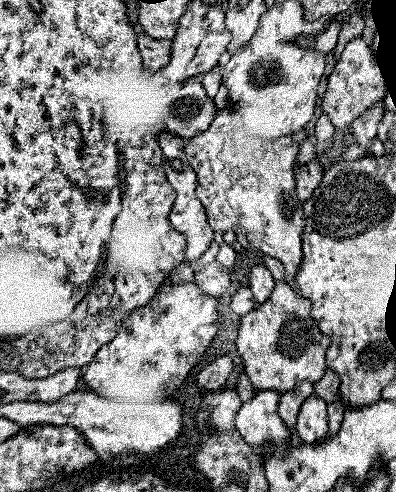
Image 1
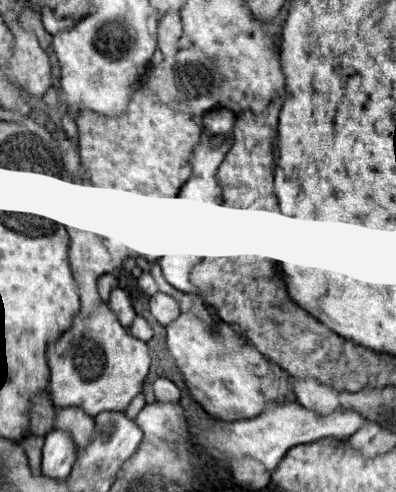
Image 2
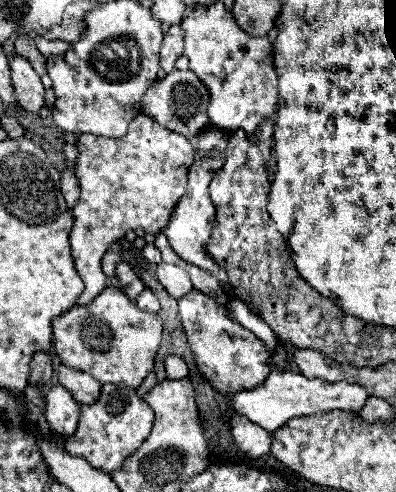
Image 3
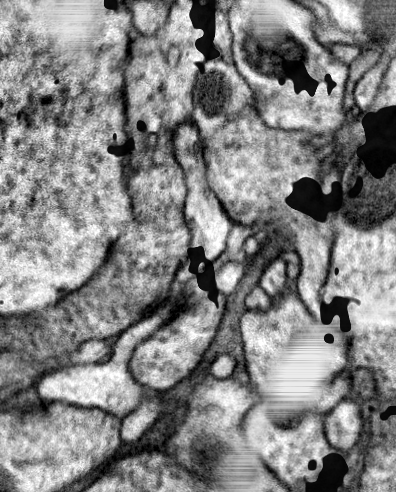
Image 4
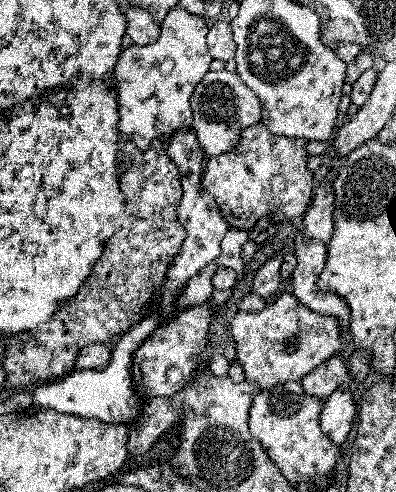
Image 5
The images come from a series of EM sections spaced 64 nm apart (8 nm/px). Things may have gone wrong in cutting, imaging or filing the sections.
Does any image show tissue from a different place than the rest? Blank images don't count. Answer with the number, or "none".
none

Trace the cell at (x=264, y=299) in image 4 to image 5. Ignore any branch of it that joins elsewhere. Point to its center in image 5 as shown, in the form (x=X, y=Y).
(x=252, y=303)

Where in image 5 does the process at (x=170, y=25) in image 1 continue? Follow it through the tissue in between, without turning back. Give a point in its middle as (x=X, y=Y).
(x=140, y=29)

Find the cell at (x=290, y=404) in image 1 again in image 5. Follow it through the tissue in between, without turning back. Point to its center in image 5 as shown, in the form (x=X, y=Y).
(x=320, y=383)

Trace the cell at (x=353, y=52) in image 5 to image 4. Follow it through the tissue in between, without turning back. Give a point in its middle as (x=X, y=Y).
(x=343, y=53)

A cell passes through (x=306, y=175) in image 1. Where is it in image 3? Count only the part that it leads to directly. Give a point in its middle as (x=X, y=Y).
(x=70, y=183)

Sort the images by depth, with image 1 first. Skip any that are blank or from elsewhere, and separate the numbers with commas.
1, 2, 3, 4, 5

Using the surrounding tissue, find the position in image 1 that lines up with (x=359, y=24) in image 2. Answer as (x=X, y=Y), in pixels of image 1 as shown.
(x=57, y=23)

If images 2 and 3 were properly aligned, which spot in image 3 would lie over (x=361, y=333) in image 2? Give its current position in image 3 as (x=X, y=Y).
(x=359, y=305)

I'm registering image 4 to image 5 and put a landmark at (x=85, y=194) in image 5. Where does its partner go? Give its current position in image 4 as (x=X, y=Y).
(x=86, y=197)

